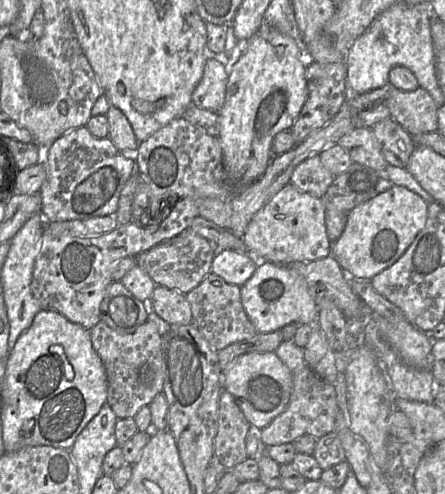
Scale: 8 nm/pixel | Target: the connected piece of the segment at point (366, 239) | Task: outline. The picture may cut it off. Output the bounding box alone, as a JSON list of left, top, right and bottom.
[332,184,428,280]

